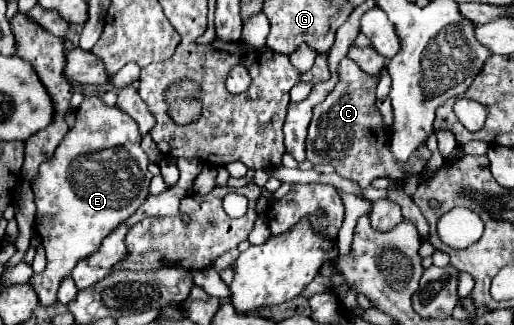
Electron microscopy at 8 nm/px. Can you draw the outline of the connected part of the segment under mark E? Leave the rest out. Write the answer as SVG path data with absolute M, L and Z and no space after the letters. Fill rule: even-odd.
M85 96L83 104L77 108L75 126L61 140L61 144L55 150L55 156L47 164L41 164L35 184L31 184L37 204L35 232L39 234L45 246L47 266L41 274L33 275L29 284L35 288L45 308L53 308L59 302L57 290L63 278L71 274L75 264L97 252L103 238L107 238L145 202L145 198L149 196L147 190L151 182L151 172L147 170L147 164L149 160L141 148L141 134L135 120L121 112L119 106L105 104L99 96Z

